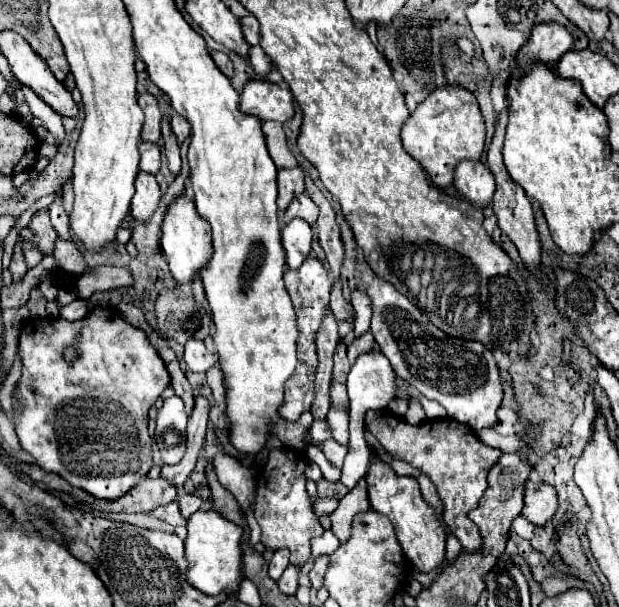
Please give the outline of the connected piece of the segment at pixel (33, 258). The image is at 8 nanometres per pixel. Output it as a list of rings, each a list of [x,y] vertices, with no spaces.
[[[21,242],[21,246],[28,268],[35,267],[44,258],[44,255],[32,243]]]

